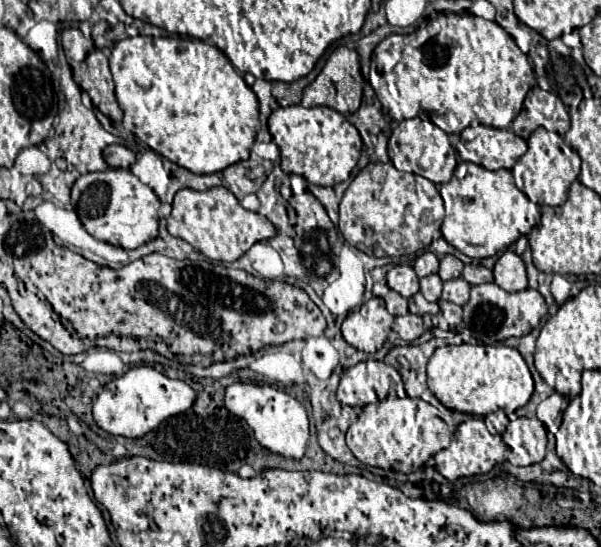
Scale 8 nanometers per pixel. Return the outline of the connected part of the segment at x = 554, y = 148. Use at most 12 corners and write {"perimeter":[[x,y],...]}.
{"perimeter":[[539,127],[511,169],[537,205],[561,205],[577,179],[575,153]]}

